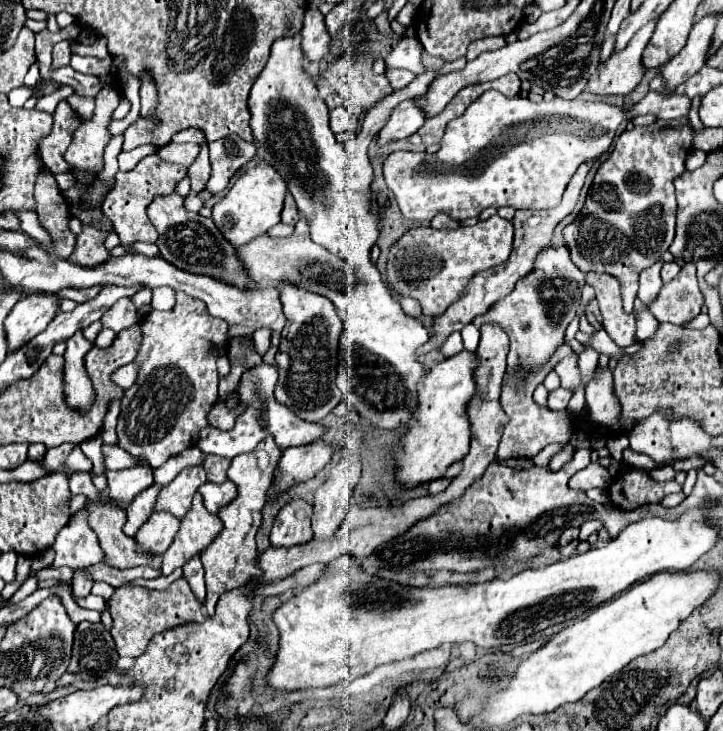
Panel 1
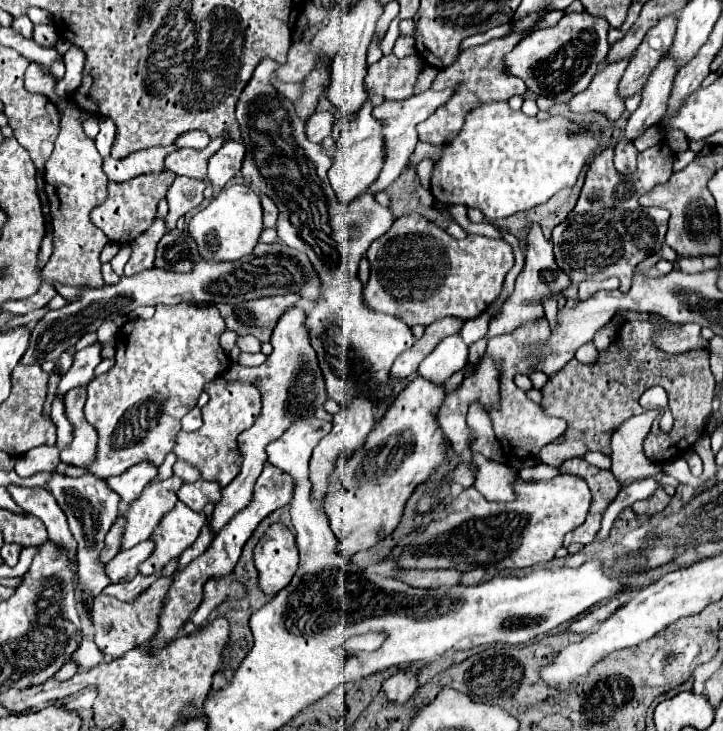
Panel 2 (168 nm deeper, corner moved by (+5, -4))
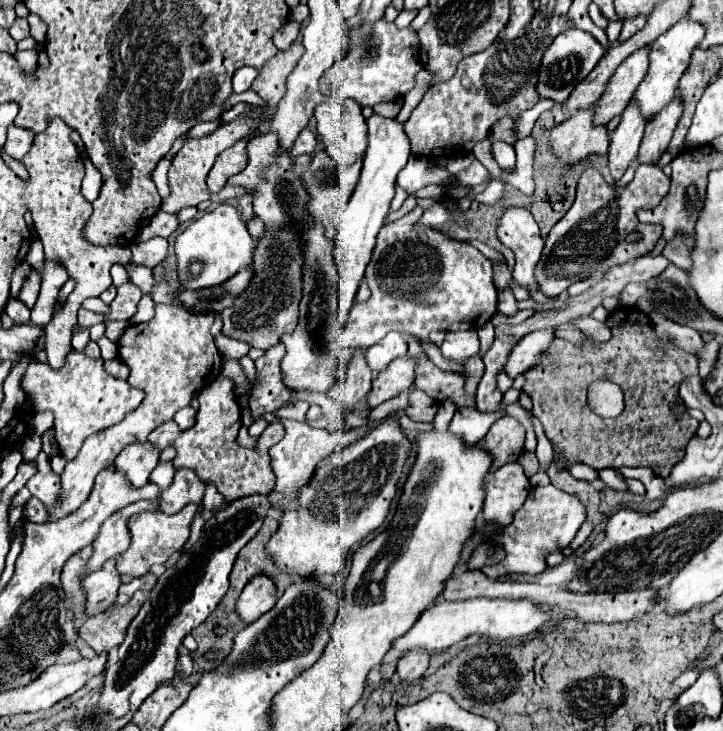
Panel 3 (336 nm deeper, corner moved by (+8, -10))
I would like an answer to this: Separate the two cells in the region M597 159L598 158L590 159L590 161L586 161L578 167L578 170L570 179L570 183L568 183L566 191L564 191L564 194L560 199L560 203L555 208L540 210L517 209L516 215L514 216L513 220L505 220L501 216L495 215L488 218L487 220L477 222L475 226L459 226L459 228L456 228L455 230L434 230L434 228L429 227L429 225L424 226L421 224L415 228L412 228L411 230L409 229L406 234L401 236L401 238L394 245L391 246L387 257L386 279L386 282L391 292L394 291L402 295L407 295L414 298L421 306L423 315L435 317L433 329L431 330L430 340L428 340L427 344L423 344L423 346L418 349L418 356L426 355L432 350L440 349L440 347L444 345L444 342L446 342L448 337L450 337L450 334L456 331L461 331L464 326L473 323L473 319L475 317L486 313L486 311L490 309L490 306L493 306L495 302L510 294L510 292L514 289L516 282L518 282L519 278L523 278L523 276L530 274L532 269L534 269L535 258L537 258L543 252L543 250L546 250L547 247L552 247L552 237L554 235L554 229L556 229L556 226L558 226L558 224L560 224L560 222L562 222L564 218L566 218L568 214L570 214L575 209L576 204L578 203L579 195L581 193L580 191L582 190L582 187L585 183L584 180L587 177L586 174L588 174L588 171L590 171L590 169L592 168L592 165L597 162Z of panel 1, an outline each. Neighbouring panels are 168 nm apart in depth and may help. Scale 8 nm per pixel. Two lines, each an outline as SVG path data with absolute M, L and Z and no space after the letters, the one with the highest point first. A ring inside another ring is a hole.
M590 159L590 161L586 161L578 167L578 170L570 179L570 183L568 183L566 191L564 191L560 199L560 203L555 208L540 210L517 209L516 215L513 218L515 235L510 258L506 259L504 264L489 268L489 270L480 271L476 274L476 277L471 278L462 298L457 299L457 302L450 305L444 314L435 317L430 340L418 349L418 356L426 355L432 350L440 349L448 337L450 337L450 334L461 331L464 326L473 323L475 317L486 313L495 302L510 294L519 278L530 274L532 269L534 269L535 258L543 250L546 250L547 247L552 247L552 237L556 226L575 209L581 193L580 191L585 183L584 180L587 177L586 174L588 174L592 165L597 162L597 159Z
M495 215L487 220L479 221L475 226L459 226L455 230L448 229L436 229L429 227L429 225L419 225L415 228L409 229L406 234L401 236L401 238L391 246L389 249L388 257L387 257L387 279L386 282L391 292L397 292L402 295L407 295L414 298L419 305L421 306L421 310L423 315L430 317L437 317L444 314L447 308L457 302L457 299L462 298L463 293L466 291L466 287L469 284L471 278L476 277L480 271L489 270L489 268L494 268L500 264L504 264L506 259L510 258L511 251L513 249L513 240L515 235L514 222L513 220L505 220L501 216Z

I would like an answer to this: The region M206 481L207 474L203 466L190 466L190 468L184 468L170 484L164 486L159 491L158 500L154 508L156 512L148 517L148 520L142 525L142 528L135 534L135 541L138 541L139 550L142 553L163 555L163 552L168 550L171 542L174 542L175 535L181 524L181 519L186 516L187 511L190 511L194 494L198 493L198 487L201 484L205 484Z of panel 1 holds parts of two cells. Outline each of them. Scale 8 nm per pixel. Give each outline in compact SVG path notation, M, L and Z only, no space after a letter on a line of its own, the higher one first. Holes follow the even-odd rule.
M196 465L186 467L170 484L159 491L158 500L154 510L167 511L177 518L184 518L190 511L194 494L198 493L198 487L207 481L206 470L203 466Z
M157 511L148 517L142 528L135 534L142 553L163 555L168 550L181 524L181 519L167 511Z

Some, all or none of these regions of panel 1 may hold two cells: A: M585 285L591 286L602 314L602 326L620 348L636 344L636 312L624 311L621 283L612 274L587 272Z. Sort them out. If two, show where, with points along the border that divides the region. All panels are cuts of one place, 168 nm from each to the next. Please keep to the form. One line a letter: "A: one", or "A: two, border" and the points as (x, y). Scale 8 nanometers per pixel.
A: one

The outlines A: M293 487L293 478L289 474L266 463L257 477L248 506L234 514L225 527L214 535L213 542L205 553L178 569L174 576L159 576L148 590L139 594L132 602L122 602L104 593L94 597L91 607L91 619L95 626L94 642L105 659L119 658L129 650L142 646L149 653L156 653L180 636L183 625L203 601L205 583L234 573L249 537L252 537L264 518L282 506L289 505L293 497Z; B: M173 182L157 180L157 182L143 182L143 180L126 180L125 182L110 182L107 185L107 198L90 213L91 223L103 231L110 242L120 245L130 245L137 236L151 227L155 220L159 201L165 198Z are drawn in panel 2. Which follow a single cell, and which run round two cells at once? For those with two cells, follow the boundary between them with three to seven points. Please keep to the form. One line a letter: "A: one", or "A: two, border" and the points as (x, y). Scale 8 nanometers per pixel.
A: two, border (172, 577), (163, 600), (162, 608), (158, 613), (156, 632), (145, 645)
B: one

